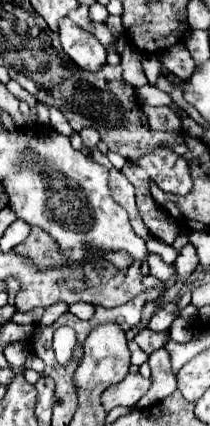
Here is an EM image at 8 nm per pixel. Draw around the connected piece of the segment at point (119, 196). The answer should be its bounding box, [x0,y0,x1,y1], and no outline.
[110,168,150,240]

